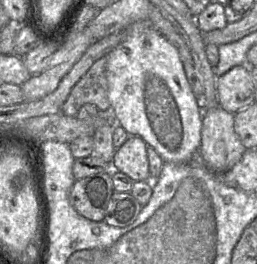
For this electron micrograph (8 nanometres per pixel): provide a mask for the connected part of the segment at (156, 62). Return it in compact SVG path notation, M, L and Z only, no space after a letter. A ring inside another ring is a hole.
M137 21L126 28L123 40L107 55L106 77L108 82L108 100L111 105L111 114L117 125L121 125L129 134L141 137L148 146L153 147L164 162L187 163L198 153L201 144L202 130L202 103L198 99L188 82L178 49L170 43L149 21Z

